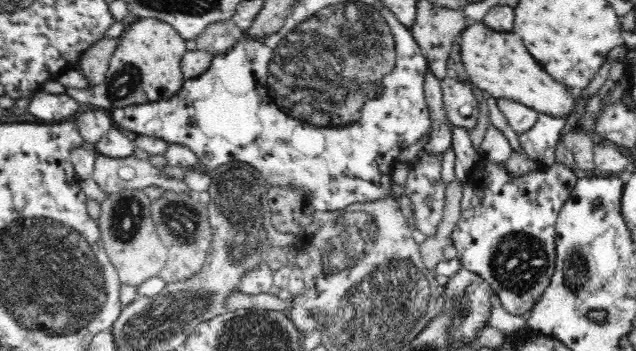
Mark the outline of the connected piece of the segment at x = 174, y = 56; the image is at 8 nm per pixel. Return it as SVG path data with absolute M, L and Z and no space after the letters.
M141 19L123 32L121 42L113 51L104 83L80 90L64 85L65 93L81 103L90 103L110 111L136 104L159 102L178 94L185 82L181 59L186 51L185 40L170 24L158 19Z

